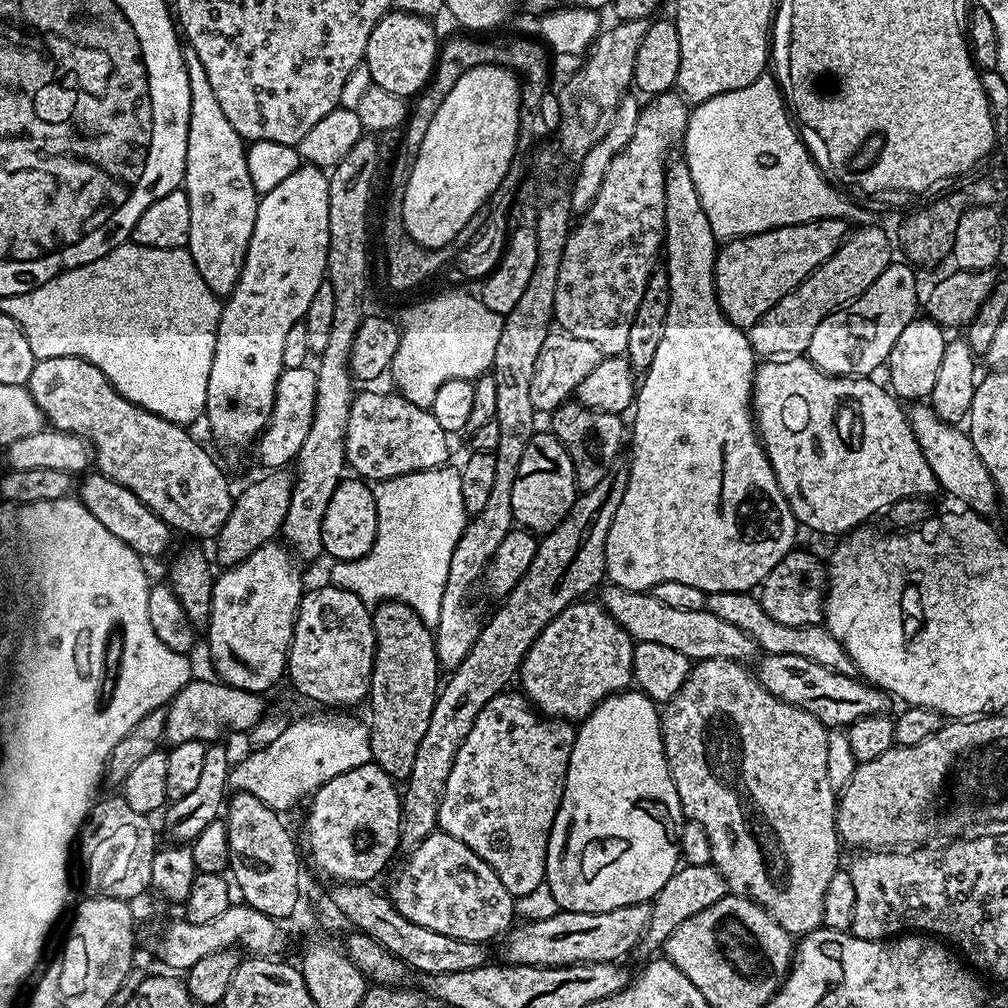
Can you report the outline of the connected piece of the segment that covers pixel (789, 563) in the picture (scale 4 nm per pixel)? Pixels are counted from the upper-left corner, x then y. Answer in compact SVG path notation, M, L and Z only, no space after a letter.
M793 550L787 552L782 558L782 562L778 562L778 566L774 566L772 573L760 585L758 595L762 610L766 610L766 614L770 614L770 618L774 618L776 622L782 622L784 626L810 626L824 622L824 598L827 587L828 574L825 561L819 560L812 552Z

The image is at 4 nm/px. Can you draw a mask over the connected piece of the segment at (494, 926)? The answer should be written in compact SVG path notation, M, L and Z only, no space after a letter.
M434 831L407 856L408 861L401 866L390 891L392 907L400 911L402 918L410 918L410 922L418 922L418 926L426 926L426 930L438 930L438 934L447 934L449 938L462 938L479 944L492 942L496 935L499 937L513 927L516 916L514 897L508 893L506 886L502 886L502 878L498 878L496 871L482 862L474 850L458 842L458 838Z

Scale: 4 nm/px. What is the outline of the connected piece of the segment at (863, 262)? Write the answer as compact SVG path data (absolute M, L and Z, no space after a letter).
M872 224L869 228L860 228L851 233L841 246L818 270L814 270L805 280L800 283L790 294L778 298L758 322L754 322L752 328L747 329L748 341L752 343L752 351L760 358L787 358L790 356L804 356L810 346L810 338L814 338L814 330L818 330L818 322L826 318L831 312L843 308L852 300L857 300L875 282L882 273L893 263L892 248L894 252L894 240L888 237L888 232L878 225Z

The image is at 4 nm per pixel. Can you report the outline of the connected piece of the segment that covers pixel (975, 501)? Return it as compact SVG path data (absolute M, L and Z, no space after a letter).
M916 402L907 409L908 421L914 430L914 438L918 438L918 446L922 450L922 454L926 458L926 462L930 466L930 470L934 470L934 478L937 485L941 489L944 488L956 500L961 500L965 509L971 510L977 516L985 518L991 517L992 511L997 511L998 497L996 487L990 478L990 470L986 470L986 462L982 462L982 458L978 458L978 450L974 450L974 442L967 434L963 427L947 424L945 420L939 420L936 411L932 409L931 403Z

